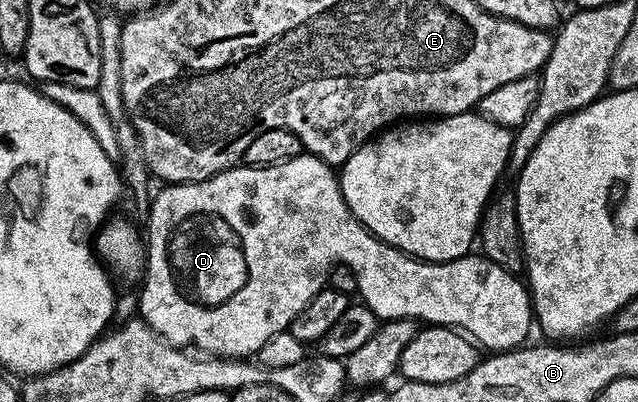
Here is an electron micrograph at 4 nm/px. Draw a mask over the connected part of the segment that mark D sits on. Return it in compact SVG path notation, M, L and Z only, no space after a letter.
M302 155L295 159L287 159L278 165L259 165L256 167L234 167L225 169L222 173L217 173L209 177L206 181L186 181L184 182L187 191L183 193L181 199L181 213L189 213L183 217L169 233L167 243L165 243L165 257L167 265L163 259L163 249L161 245L147 245L147 260L144 266L143 284L139 289L139 317L146 321L149 328L155 330L157 334L168 341L170 345L178 347L193 347L189 345L198 345L201 350L209 355L216 355L226 359L245 359L250 355L256 355L261 347L271 335L288 330L291 319L315 299L315 295L320 289L326 288L329 279L329 270L334 265L340 263L349 265L351 271L357 280L357 293L360 300L374 313L378 319L385 321L403 321L412 319L418 323L428 323L429 325L448 325L458 331L464 331L471 335L472 340L476 342L482 350L485 351L508 351L524 346L526 344L525 336L529 333L529 328L534 328L535 314L533 311L533 302L531 294L527 288L526 282L517 278L516 272L499 267L490 257L484 255L466 255L455 259L454 261L422 261L416 257L409 256L408 253L401 252L393 245L388 245L386 241L381 241L374 237L347 207L347 203L341 194L341 183L334 166L328 165L326 161L320 161L312 155Z

